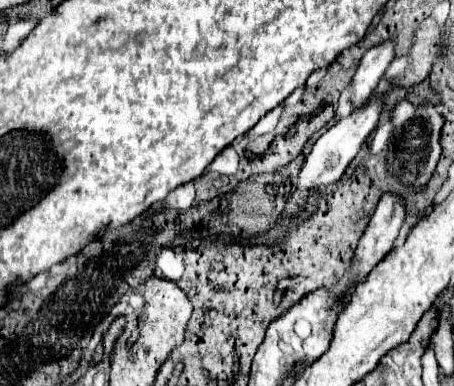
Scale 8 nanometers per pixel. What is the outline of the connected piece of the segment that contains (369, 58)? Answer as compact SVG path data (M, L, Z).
M387 40L363 54L359 68L351 80L351 96L349 96L351 110L359 110L361 106L365 106L367 98L373 94L389 62L393 60L393 50L395 50L395 42Z

